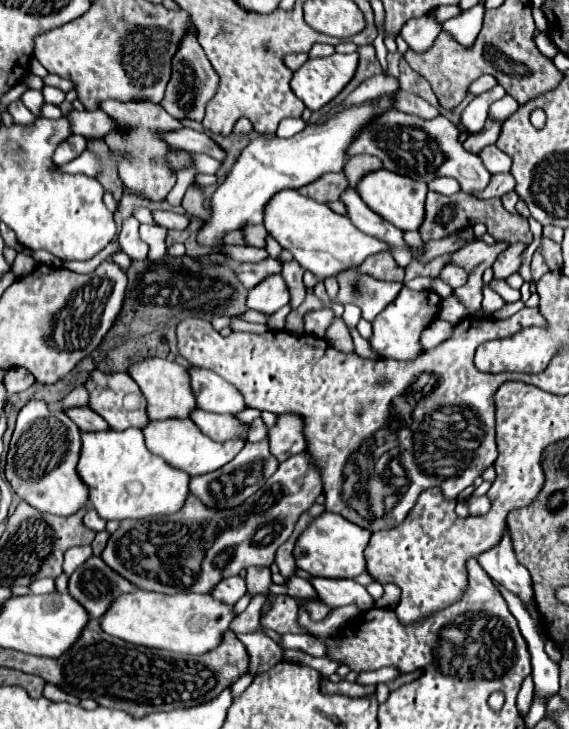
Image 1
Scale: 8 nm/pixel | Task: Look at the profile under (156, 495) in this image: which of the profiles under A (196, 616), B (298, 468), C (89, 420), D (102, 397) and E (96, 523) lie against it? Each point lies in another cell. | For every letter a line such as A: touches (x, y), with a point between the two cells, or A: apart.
A: apart
B: touches (158, 514)
C: touches (94, 431)
D: touches (125, 428)
E: touches (97, 513)

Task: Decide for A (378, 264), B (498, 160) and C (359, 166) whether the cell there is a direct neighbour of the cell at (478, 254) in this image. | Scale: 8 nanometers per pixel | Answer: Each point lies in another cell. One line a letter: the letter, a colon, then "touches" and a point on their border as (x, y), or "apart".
A: apart
B: apart
C: apart

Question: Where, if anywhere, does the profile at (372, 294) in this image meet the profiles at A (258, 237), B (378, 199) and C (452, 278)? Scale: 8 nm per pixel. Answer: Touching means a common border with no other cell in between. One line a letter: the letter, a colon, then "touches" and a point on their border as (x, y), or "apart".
A: apart
B: apart
C: apart

